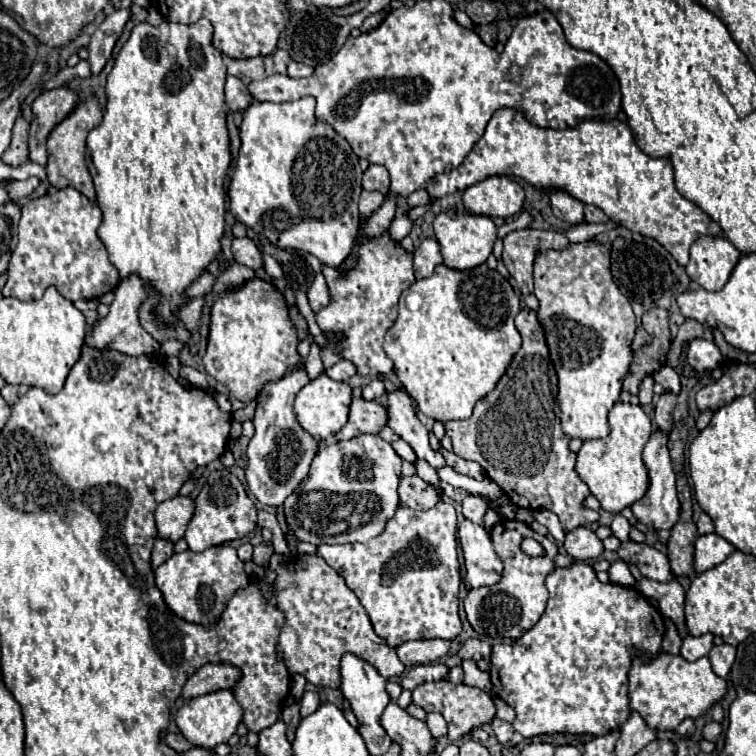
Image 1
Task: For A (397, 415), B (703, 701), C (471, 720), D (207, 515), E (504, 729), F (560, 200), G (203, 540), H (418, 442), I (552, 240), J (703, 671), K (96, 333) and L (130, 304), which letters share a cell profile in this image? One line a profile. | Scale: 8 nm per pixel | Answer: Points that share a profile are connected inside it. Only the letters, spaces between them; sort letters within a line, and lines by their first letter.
A H
B J
C
D G
E
F
I
K L

